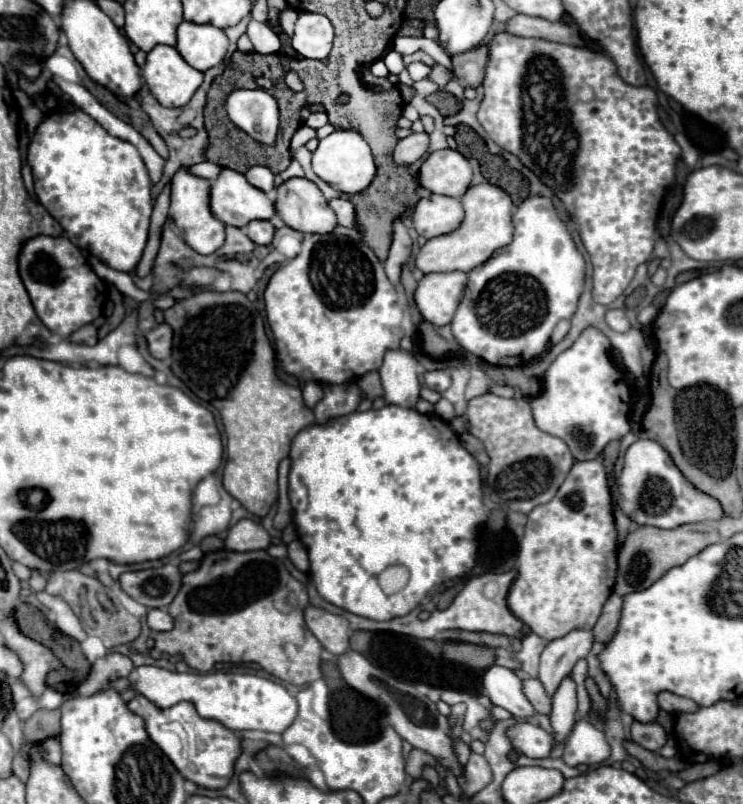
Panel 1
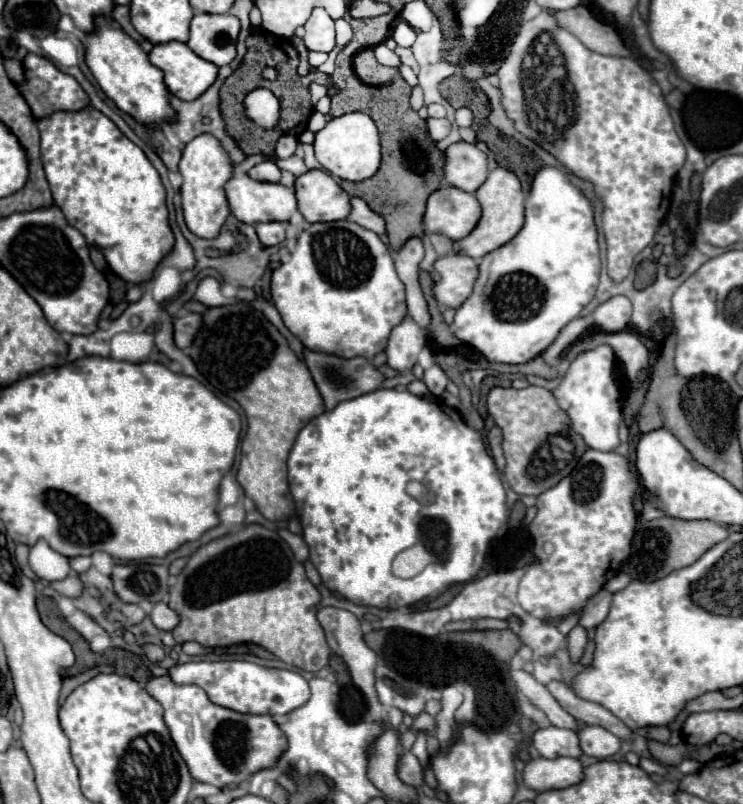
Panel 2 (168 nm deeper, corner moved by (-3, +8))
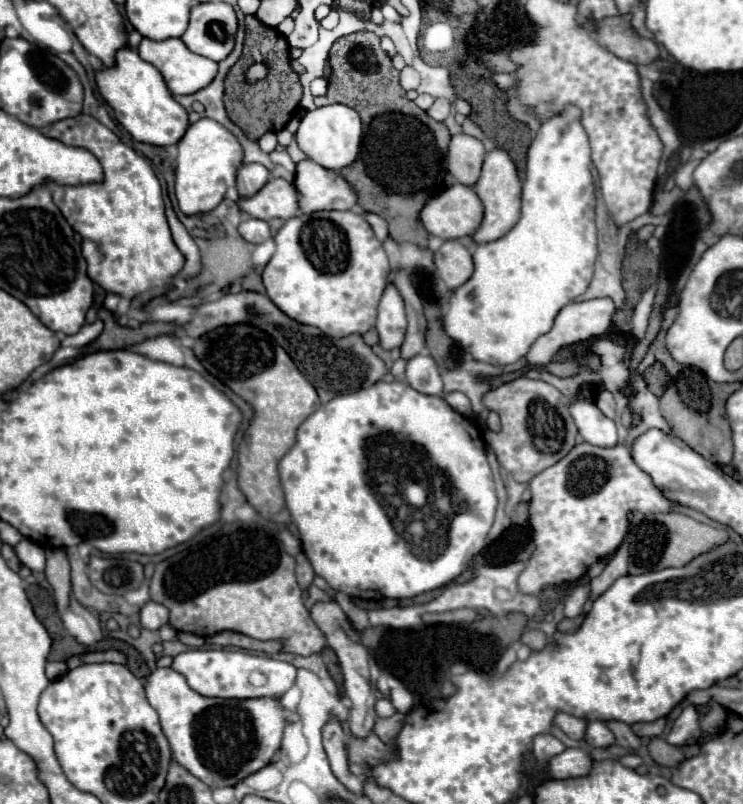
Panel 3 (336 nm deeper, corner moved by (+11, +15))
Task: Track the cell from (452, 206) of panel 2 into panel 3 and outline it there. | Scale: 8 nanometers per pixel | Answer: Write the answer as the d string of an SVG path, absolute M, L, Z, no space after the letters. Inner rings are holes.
M454 184L428 200L420 218L432 236L442 240L474 234L482 224L484 208L474 188Z

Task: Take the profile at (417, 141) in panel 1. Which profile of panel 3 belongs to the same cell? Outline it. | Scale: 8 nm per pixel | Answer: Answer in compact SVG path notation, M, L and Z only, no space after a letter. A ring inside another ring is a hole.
M436 98L436 102L434 102L432 108L428 110L428 114L430 114L434 120L442 122L442 120L446 120L446 116L450 114L450 106L452 106L452 102L450 102L448 98Z

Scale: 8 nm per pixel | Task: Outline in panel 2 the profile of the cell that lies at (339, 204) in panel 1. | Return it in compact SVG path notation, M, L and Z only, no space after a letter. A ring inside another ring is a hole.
M352 197L350 199L352 211L348 215L348 219L352 219L352 223L358 223L364 229L370 229L374 233L384 233L384 219L374 213L360 197Z

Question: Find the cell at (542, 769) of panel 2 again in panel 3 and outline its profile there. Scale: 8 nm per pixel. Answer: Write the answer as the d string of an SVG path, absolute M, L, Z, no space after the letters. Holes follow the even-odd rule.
M568 748L562 754L550 760L550 776L552 778L574 778L586 776L592 768L592 756L582 748Z

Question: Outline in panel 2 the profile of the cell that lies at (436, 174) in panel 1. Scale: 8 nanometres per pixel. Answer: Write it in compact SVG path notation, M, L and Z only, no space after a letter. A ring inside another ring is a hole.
M458 141L444 151L444 185L474 193L488 177L486 155L466 141Z

